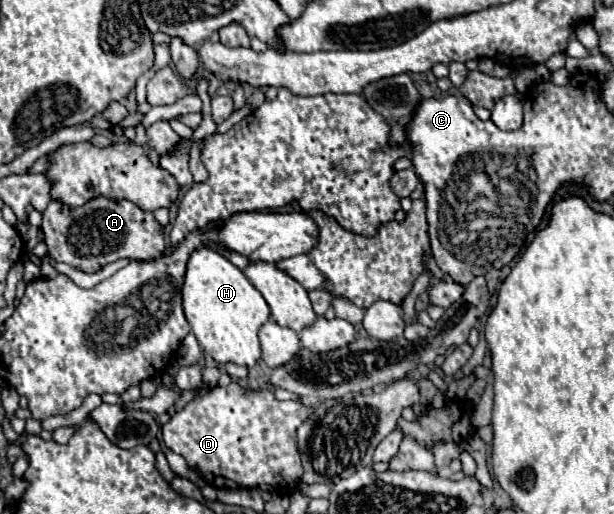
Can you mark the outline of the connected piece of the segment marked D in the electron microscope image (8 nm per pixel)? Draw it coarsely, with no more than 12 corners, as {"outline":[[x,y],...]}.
{"outline":[[233,381],[161,427],[217,489],[303,475],[301,399]]}

